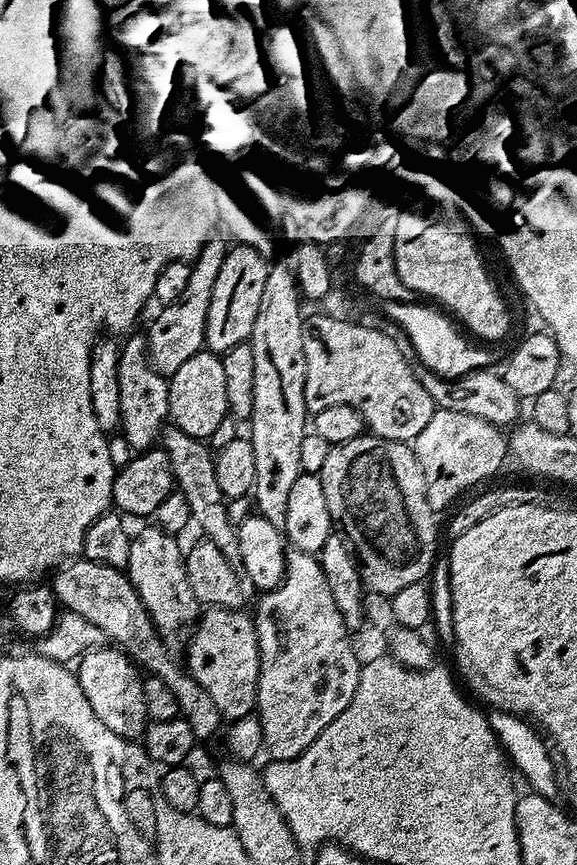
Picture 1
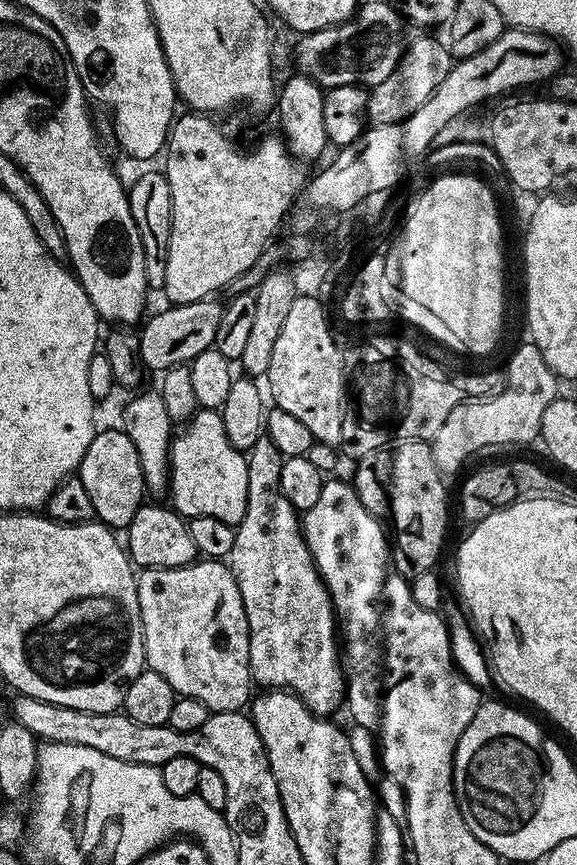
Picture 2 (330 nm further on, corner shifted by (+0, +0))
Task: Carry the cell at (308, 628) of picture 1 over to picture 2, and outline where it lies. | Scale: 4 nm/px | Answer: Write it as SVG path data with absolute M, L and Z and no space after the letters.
M261 438L253 448L248 449L246 455L246 514L242 522L235 525L234 546L226 563L232 569L232 577L238 582L238 594L242 594L246 610L252 678L259 687L261 684L261 689L292 692L310 711L328 718L346 700L342 648L338 643L338 621L332 606L332 596L304 540L301 517L280 489L285 457L281 456L274 442L267 438Z

